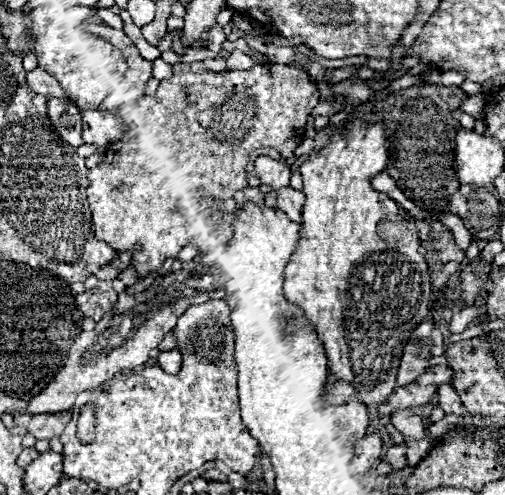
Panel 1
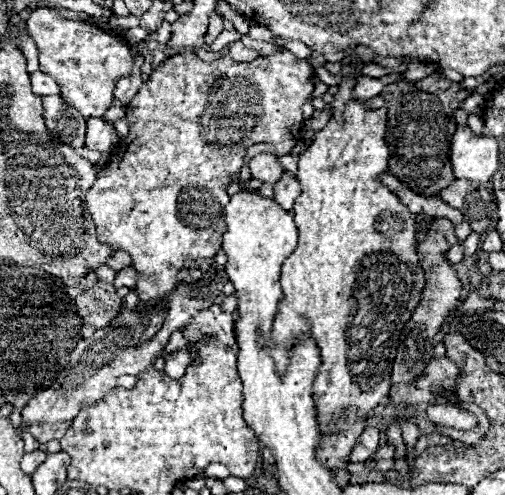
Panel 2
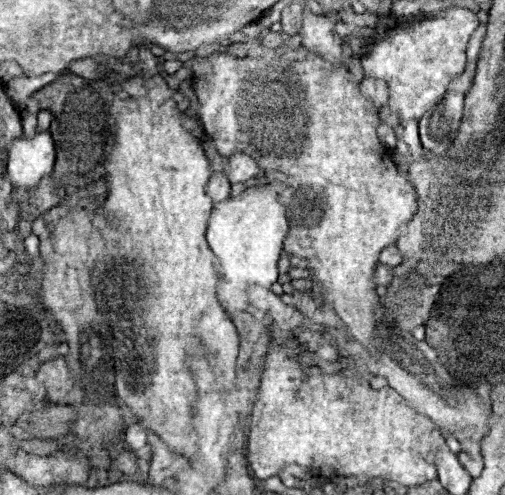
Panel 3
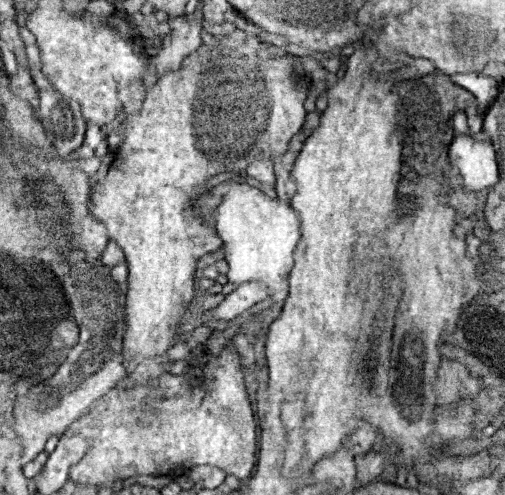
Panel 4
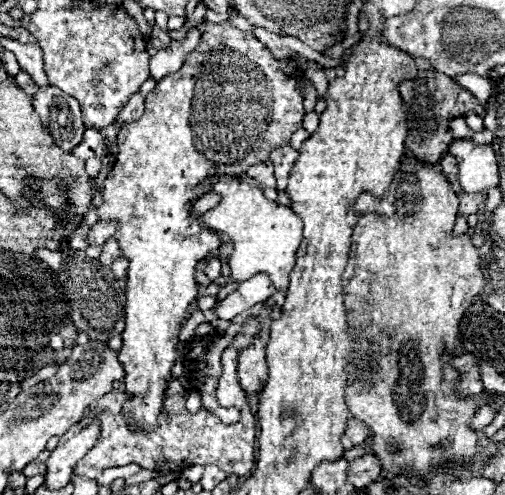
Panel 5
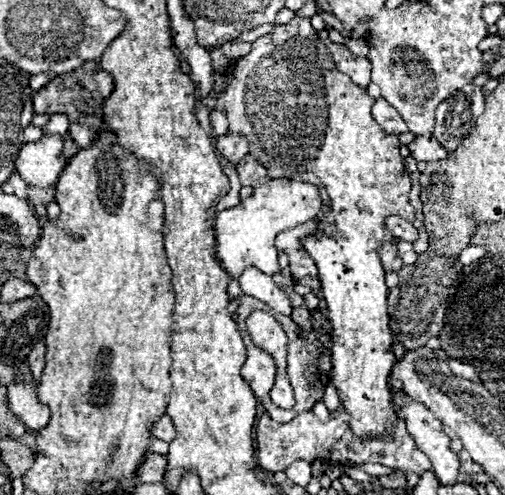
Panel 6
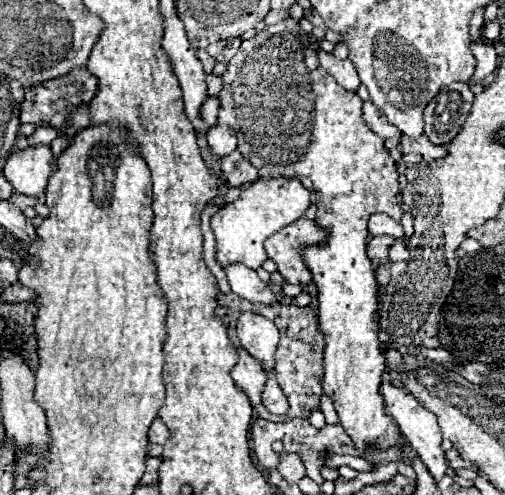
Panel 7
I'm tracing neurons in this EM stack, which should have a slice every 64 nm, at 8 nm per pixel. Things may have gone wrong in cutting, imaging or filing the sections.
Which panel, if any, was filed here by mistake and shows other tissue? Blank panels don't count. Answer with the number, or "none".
none

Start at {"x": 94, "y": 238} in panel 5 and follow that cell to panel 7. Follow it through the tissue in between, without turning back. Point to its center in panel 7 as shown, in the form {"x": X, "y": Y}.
{"x": 379, "y": 225}

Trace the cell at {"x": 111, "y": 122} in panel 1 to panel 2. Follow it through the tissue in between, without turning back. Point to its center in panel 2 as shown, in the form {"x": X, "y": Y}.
{"x": 100, "y": 136}

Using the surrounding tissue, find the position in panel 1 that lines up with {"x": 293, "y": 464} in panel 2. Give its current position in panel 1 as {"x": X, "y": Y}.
{"x": 290, "y": 459}

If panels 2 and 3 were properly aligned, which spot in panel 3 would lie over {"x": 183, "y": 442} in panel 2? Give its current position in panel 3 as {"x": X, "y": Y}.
{"x": 321, "y": 442}

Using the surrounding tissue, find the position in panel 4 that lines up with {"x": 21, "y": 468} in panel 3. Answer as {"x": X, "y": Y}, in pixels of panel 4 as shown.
{"x": 483, "y": 468}

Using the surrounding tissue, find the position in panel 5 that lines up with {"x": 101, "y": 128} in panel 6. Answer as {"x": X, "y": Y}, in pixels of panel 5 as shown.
{"x": 415, "y": 133}

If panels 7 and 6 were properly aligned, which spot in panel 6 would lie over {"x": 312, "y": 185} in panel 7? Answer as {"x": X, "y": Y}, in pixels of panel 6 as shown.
{"x": 323, "y": 184}

